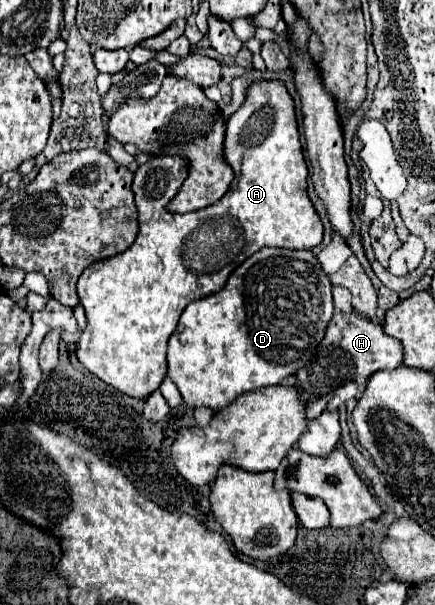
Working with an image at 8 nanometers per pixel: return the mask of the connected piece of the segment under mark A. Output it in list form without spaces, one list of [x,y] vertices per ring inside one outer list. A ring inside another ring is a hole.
[[[260,80],[248,88],[246,102],[226,122],[222,154],[226,164],[234,170],[234,182],[216,204],[186,216],[166,212],[164,206],[174,198],[174,168],[186,168],[188,162],[184,158],[156,156],[136,170],[132,182],[140,224],[136,242],[118,256],[90,264],[78,280],[78,298],[86,312],[86,328],[76,344],[76,358],[92,374],[132,398],[148,398],[166,378],[166,344],[182,310],[190,302],[220,292],[232,270],[264,246],[312,250],[322,242],[324,226],[306,192],[308,170],[300,146],[292,96],[282,82]],[[238,224],[244,230],[246,244],[238,244]],[[196,230],[198,242],[208,246],[204,258],[210,262],[190,262],[190,266],[186,266],[186,238],[190,238]]]

